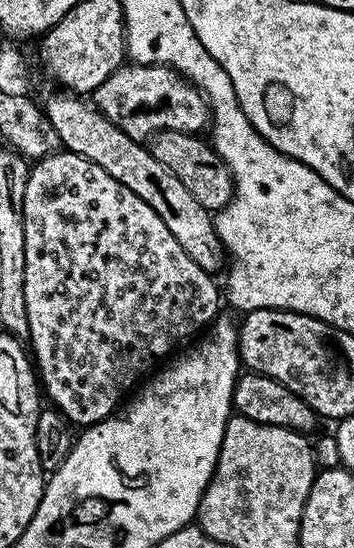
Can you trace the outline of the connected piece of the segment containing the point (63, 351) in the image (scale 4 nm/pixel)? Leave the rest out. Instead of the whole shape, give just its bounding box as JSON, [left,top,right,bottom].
[25,151,221,427]

